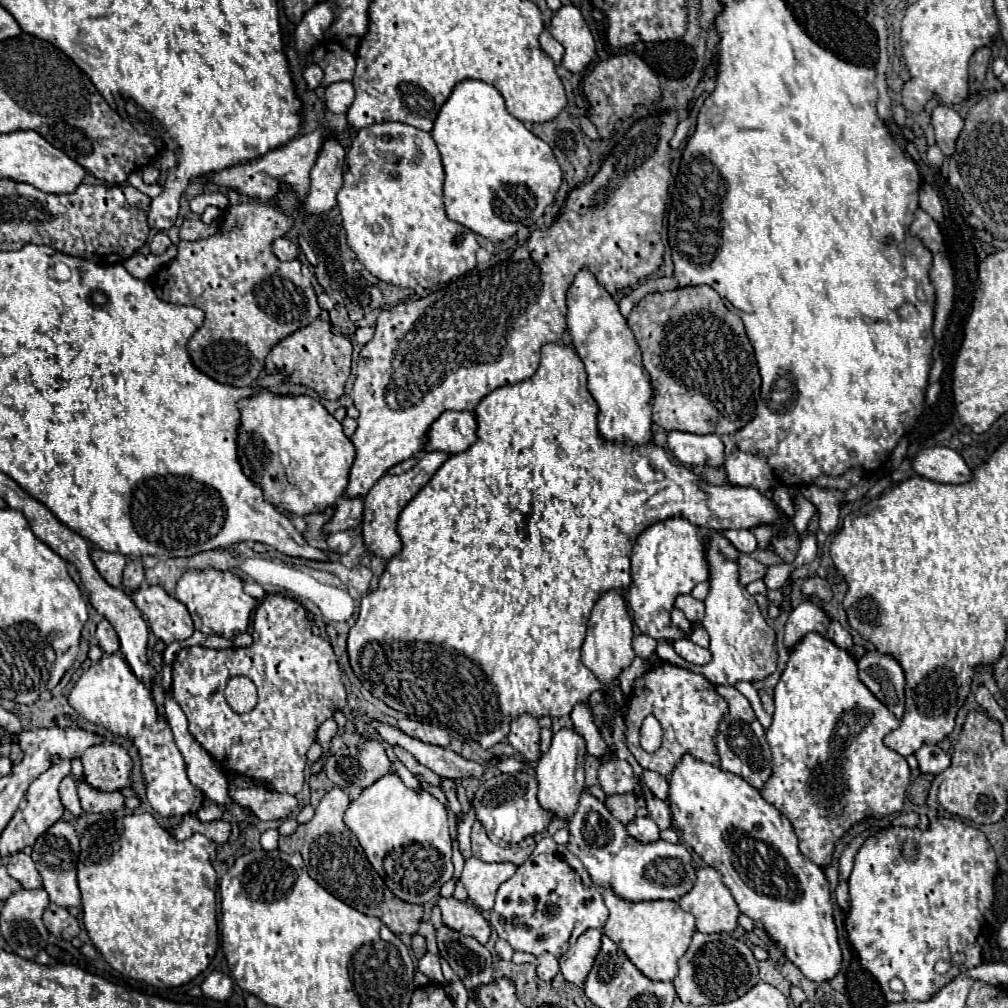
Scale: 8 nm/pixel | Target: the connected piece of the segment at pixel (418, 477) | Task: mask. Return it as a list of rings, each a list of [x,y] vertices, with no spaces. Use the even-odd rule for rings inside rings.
[[[431,451],[427,453],[425,457],[419,459],[419,463],[401,473],[401,475],[383,475],[367,493],[365,497],[365,515],[363,515],[363,543],[365,543],[365,549],[375,555],[375,557],[381,557],[383,561],[389,561],[391,557],[395,557],[399,551],[401,551],[401,539],[395,531],[397,527],[397,517],[399,513],[403,511],[403,507],[419,493],[419,489],[435,475],[435,471],[447,461],[447,453],[441,453],[441,451]]]

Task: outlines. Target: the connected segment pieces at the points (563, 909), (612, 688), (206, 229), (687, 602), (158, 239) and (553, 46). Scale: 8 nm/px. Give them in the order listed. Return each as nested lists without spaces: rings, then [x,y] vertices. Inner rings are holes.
[[[553,837],[539,839],[535,851],[531,857],[517,869],[517,873],[501,883],[495,899],[495,907],[489,911],[489,923],[499,933],[501,939],[505,939],[515,951],[525,951],[533,955],[541,955],[543,951],[549,951],[553,955],[563,955],[581,933],[587,929],[603,929],[607,921],[607,907],[601,897],[601,889],[589,879],[589,873],[585,867],[581,867],[581,861],[577,855],[573,855],[565,845],[559,845],[553,841]]]
[[[611,589],[601,595],[601,599],[595,603],[589,623],[587,623],[587,637],[581,647],[581,661],[585,667],[589,667],[599,681],[603,681],[609,687],[609,695],[621,705],[625,703],[625,697],[617,685],[617,675],[621,669],[629,667],[631,661],[635,659],[631,639],[633,639],[633,623],[629,617],[627,601],[621,589]]]
[[[185,219],[181,229],[179,229],[179,237],[183,241],[195,241],[195,239],[205,239],[211,237],[213,233],[217,233],[219,229],[215,225],[207,225],[201,219]]]
[[[679,595],[675,607],[681,609],[689,621],[701,621],[705,615],[705,603],[699,599],[693,599],[691,595]]]
[[[157,233],[157,235],[151,239],[151,243],[149,243],[153,255],[161,255],[161,253],[165,253],[165,249],[167,249],[169,245],[171,245],[171,241],[169,241],[169,237],[167,237],[165,233]]]
[[[543,29],[541,37],[539,37],[539,43],[541,43],[541,49],[555,61],[555,65],[559,65],[559,63],[561,63],[561,57],[563,57],[563,47],[561,47],[561,43],[557,43],[547,29]]]

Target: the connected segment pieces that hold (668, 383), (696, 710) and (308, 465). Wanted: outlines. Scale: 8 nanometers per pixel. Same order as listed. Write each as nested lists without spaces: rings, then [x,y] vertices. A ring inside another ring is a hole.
[[[699,285],[679,287],[665,293],[649,293],[633,307],[627,323],[643,351],[643,365],[651,377],[653,423],[665,431],[729,435],[753,419],[761,391],[761,375],[753,355],[753,345],[745,333],[741,317],[725,307],[715,289]]]
[[[659,661],[651,665],[651,669],[647,669],[641,677],[635,679],[633,691],[627,697],[625,745],[629,747],[629,751],[643,769],[655,771],[663,775],[667,781],[669,775],[673,773],[673,767],[677,767],[681,755],[685,753],[719,767],[717,743],[713,743],[713,739],[717,737],[717,727],[725,711],[729,711],[729,705],[725,703],[725,699],[721,699],[721,695],[717,695],[715,685],[709,683],[705,675],[677,667],[667,661]],[[647,715],[655,715],[663,727],[663,743],[651,755],[645,753],[645,749],[639,745],[639,729]]]
[[[265,389],[241,399],[237,409],[241,413],[241,423],[237,429],[237,457],[243,473],[257,487],[261,487],[267,503],[295,515],[319,513],[327,505],[335,505],[347,487],[355,447],[345,437],[341,423],[317,399],[309,395],[277,395]]]

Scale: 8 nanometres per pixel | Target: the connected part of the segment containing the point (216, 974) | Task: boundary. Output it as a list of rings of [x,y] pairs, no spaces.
[[[213,971],[209,973],[209,977],[203,981],[201,985],[203,989],[203,995],[209,997],[209,999],[215,999],[215,1001],[225,1001],[231,997],[233,993],[233,981],[229,975],[221,973],[221,971]]]

